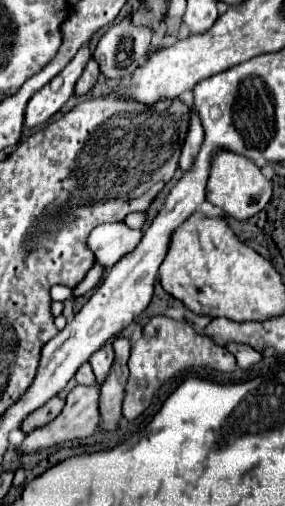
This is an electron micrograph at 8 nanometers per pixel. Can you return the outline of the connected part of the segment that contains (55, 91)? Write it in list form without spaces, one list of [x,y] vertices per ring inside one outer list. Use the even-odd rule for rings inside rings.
[[[82,46],[78,54],[70,60],[70,64],[30,98],[24,112],[24,118],[26,118],[24,126],[32,128],[48,122],[68,102],[68,98],[74,94],[74,86],[76,86],[74,82],[84,72],[84,66],[88,64],[88,60],[90,60],[90,48]]]

